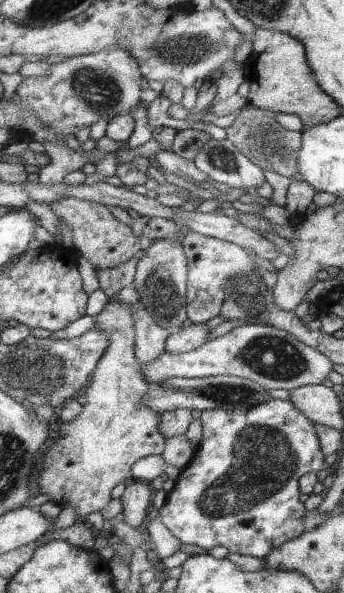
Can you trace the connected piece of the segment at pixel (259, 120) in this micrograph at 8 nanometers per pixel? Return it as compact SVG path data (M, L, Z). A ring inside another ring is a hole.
M247 103L243 107L231 127L227 127L227 141L237 147L237 151L247 157L253 165L257 165L261 171L271 171L281 177L293 177L295 175L295 153L299 149L299 133L287 131L283 125L275 121L277 113L265 111L259 107L253 107Z

